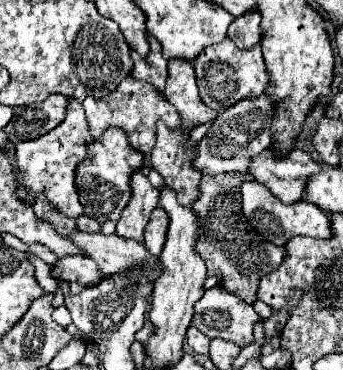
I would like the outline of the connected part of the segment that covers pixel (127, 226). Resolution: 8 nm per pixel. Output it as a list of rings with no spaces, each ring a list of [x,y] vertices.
[[[140,170],[134,172],[130,186],[132,186],[132,196],[126,210],[122,210],[120,214],[120,220],[116,224],[116,234],[122,238],[132,238],[142,242],[144,240],[142,230],[148,222],[148,216],[158,206],[158,190],[148,182],[148,178]]]

